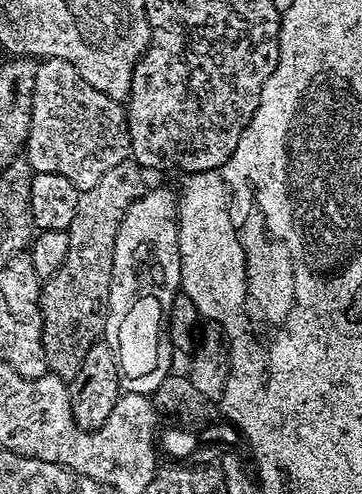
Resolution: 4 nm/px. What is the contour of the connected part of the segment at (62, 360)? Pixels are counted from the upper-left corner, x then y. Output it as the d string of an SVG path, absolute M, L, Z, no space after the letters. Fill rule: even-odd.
M128 158L121 161L97 186L80 191L77 214L67 227L69 254L65 266L57 270L52 280L42 285L39 309L43 315L43 349L47 371L64 382L69 382L81 366L81 358L89 354L89 346L100 343L103 327L109 324L107 299L113 274L113 250L121 222L135 202L143 197L144 169Z

